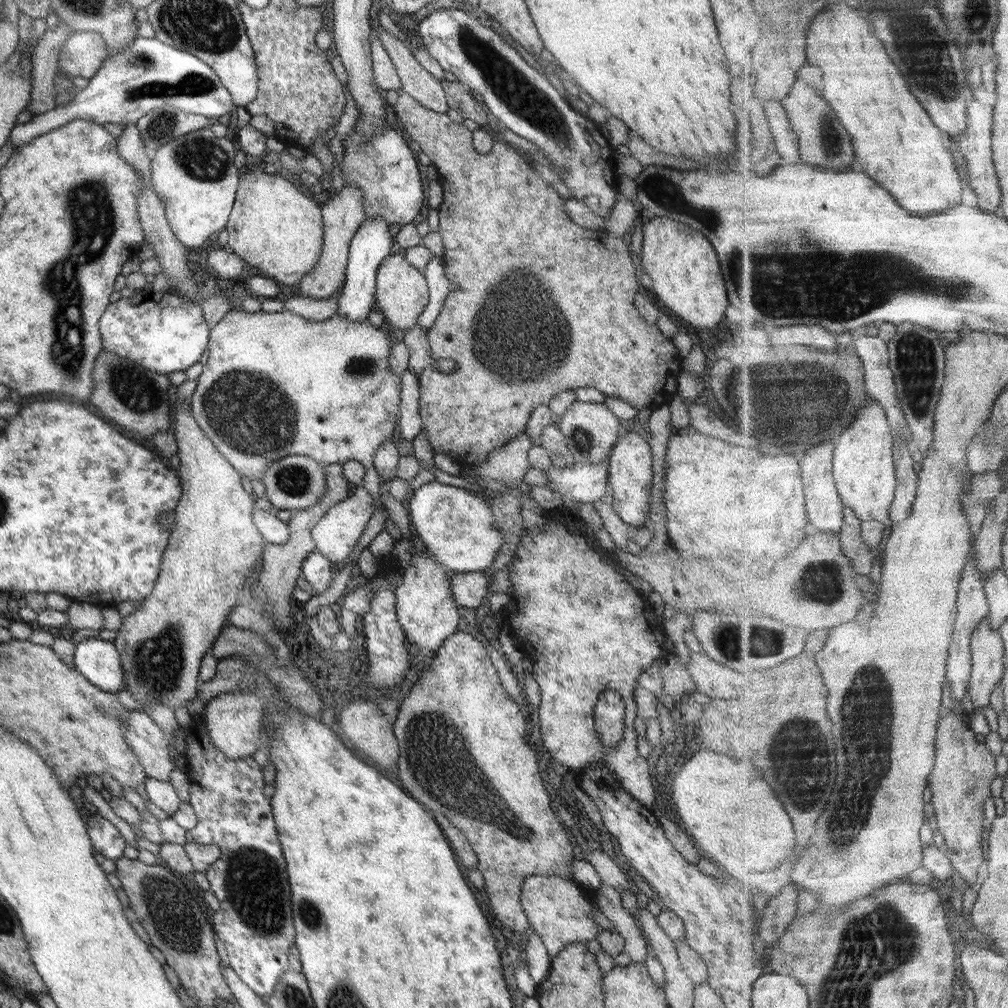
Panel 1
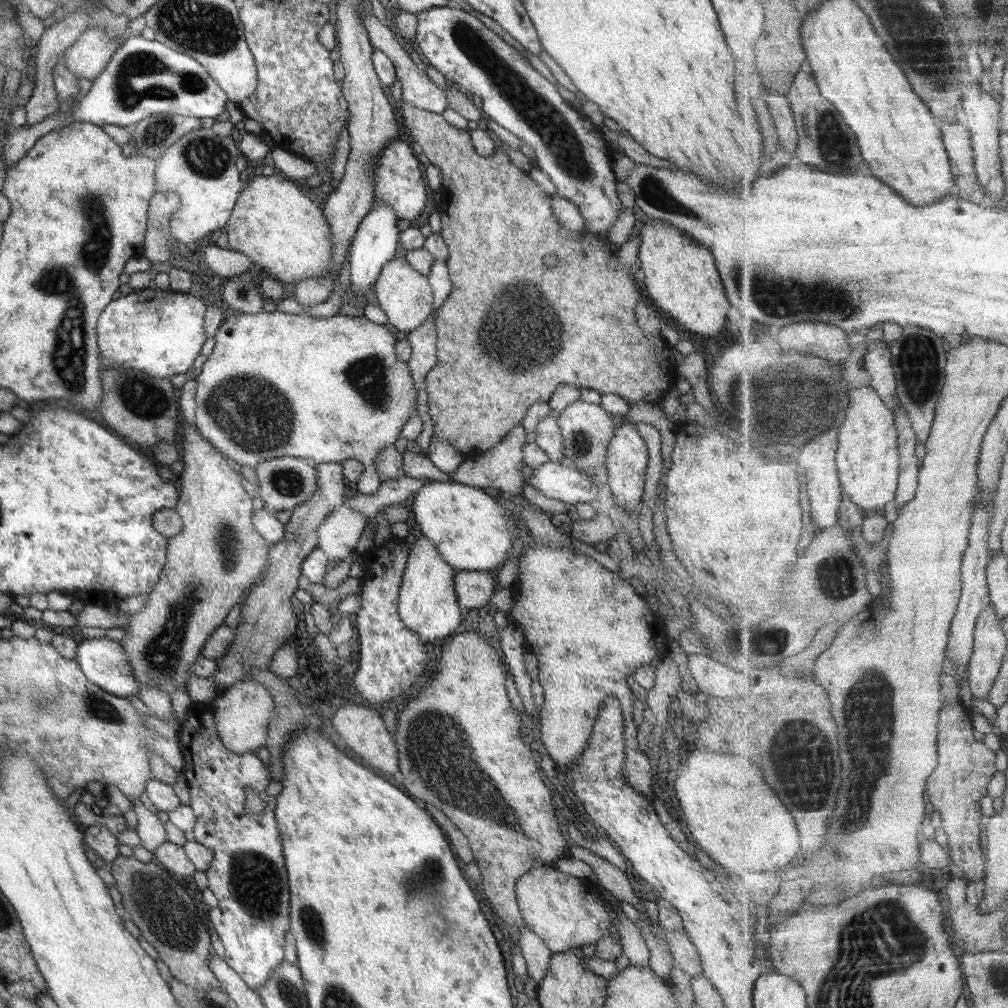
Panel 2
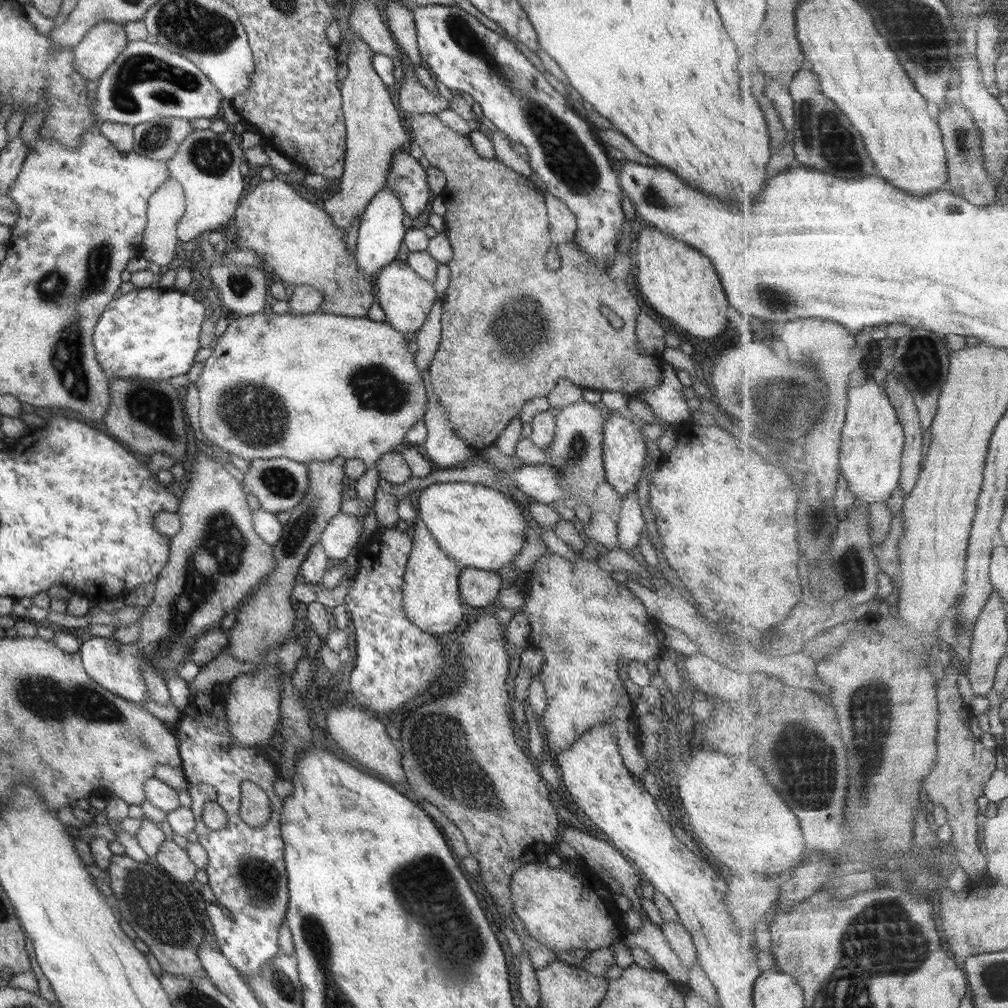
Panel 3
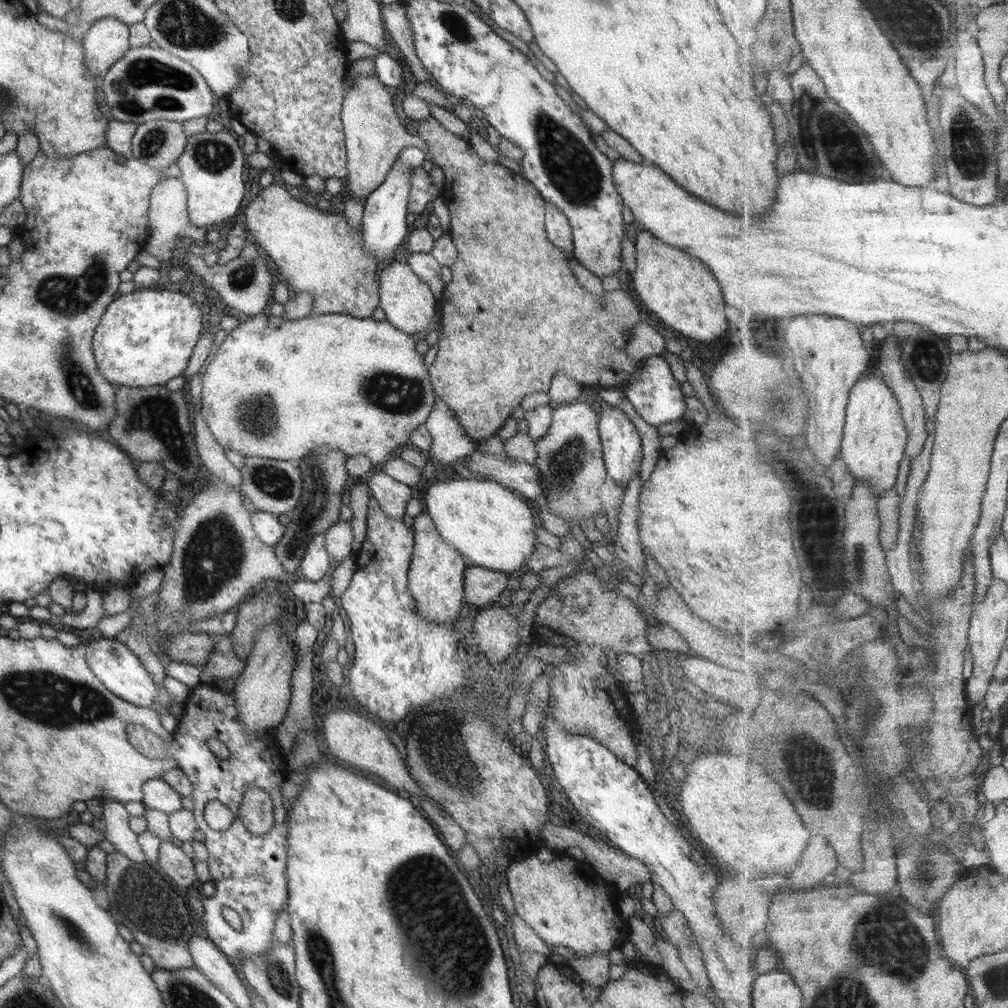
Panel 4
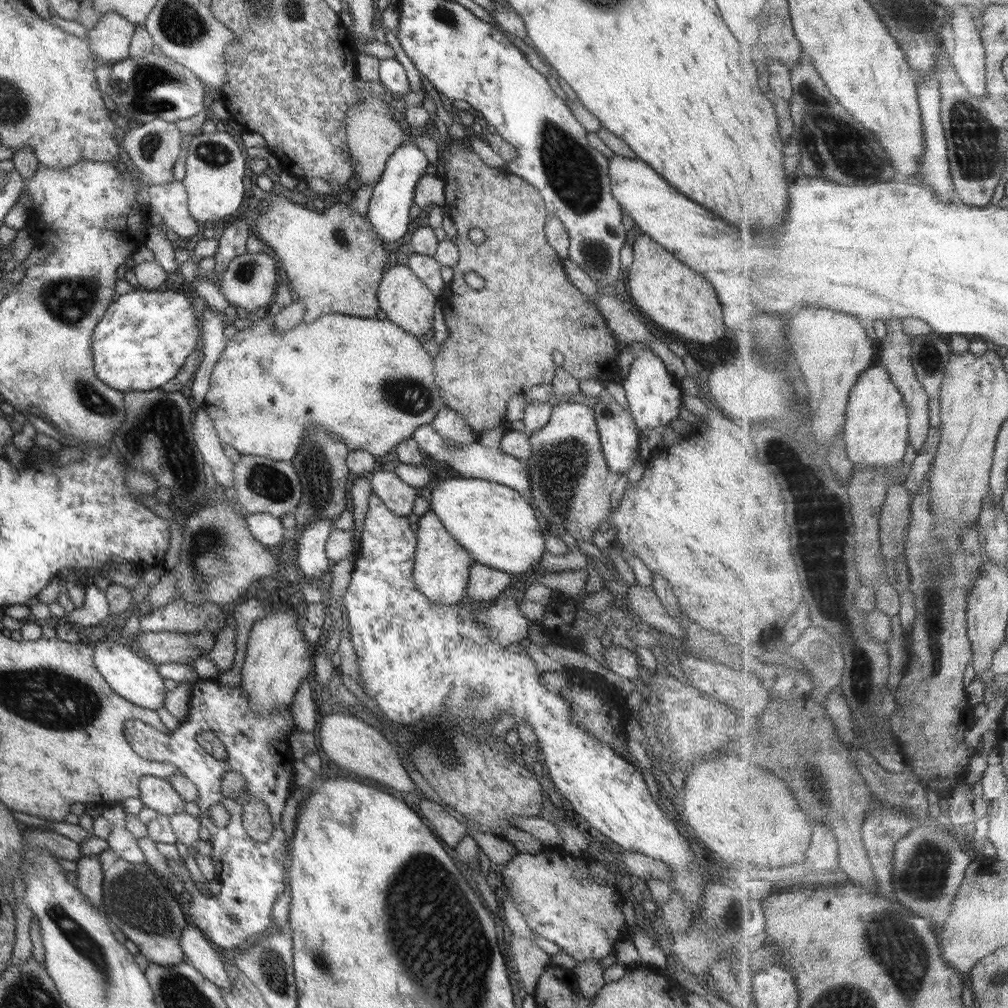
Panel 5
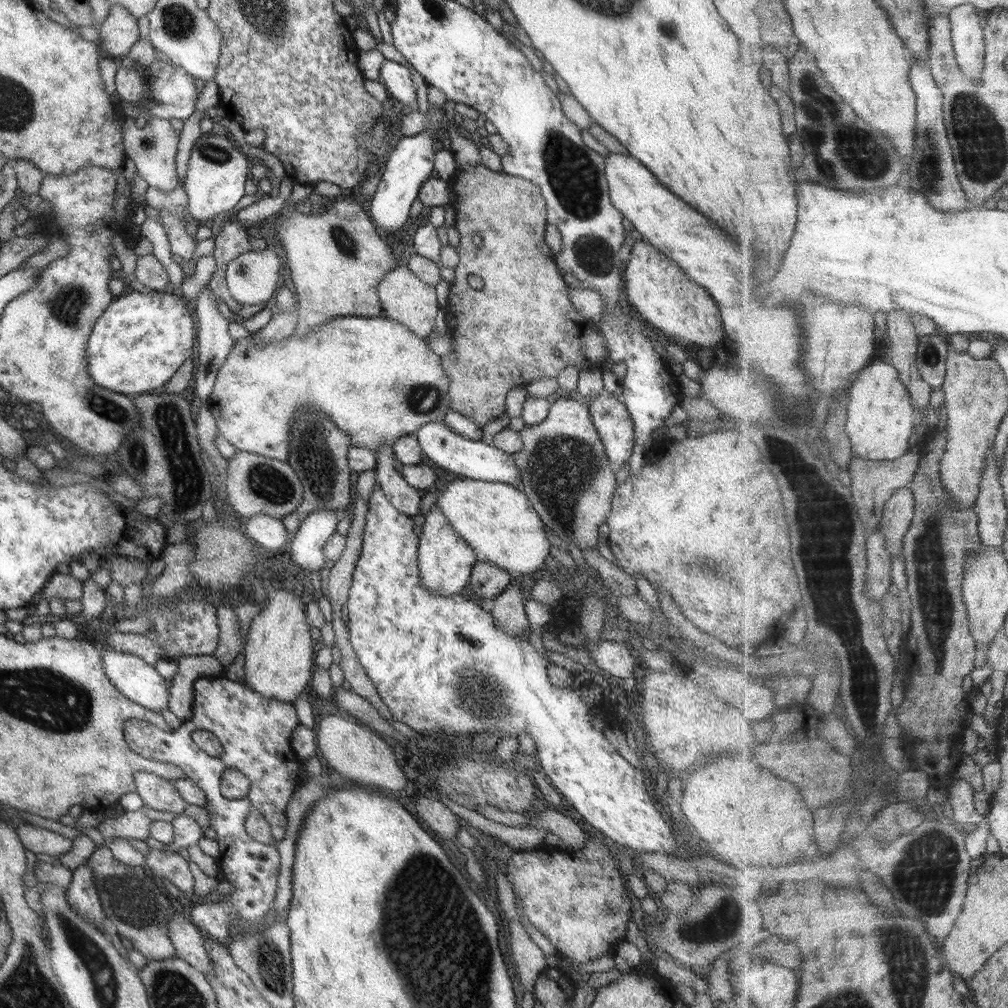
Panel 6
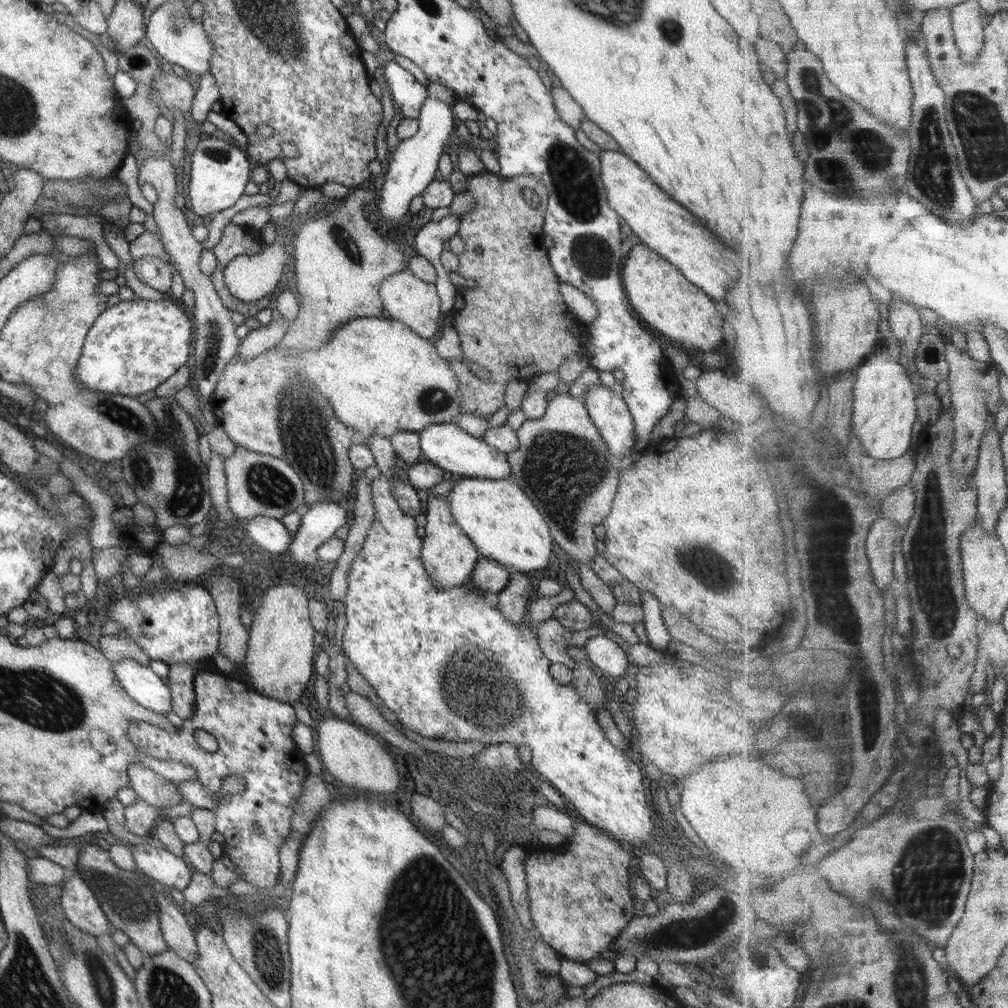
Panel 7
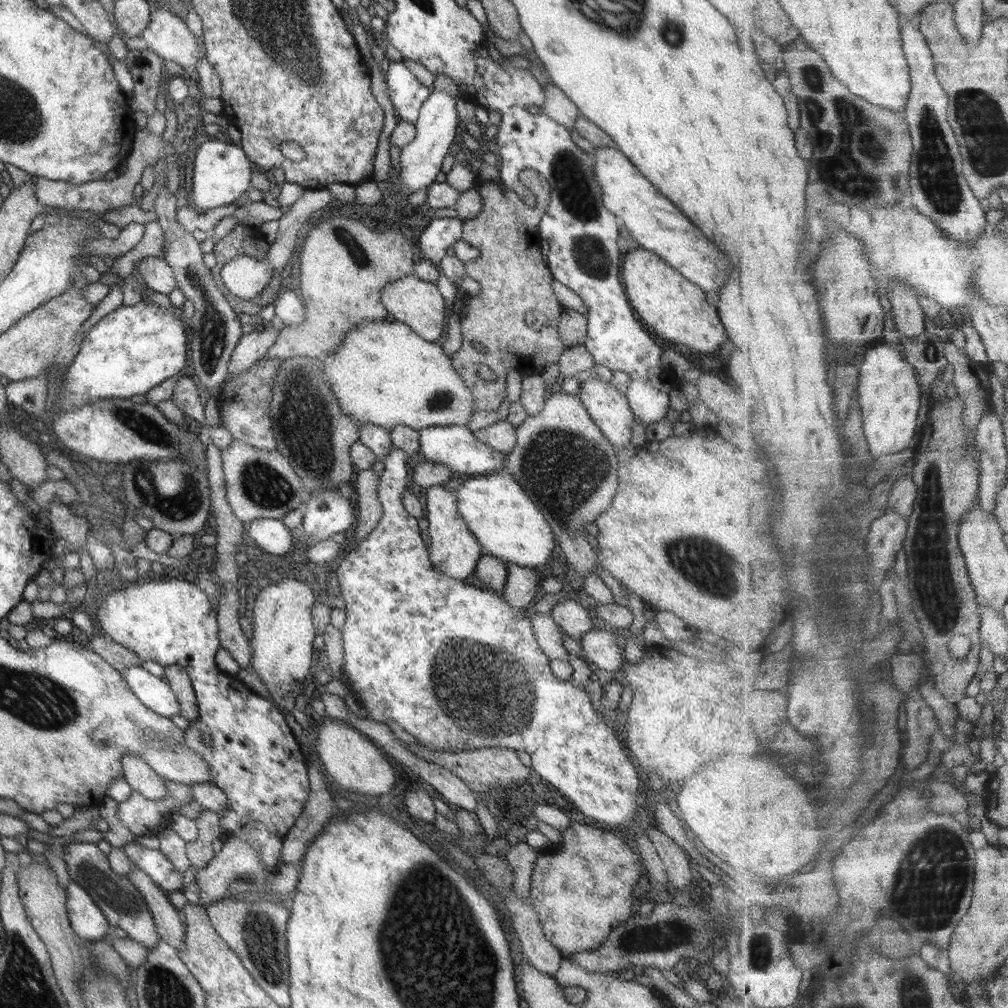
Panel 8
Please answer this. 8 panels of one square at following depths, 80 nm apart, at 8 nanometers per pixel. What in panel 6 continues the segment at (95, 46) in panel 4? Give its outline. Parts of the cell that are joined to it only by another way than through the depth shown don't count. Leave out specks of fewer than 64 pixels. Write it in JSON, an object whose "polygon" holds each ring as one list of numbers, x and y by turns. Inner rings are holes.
{"polygon":[[111,5,103,23,97,28,99,40,96,41,99,52,104,52,107,58,118,60,123,58,128,50,138,41,139,30,137,29,137,20,128,13,127,9,119,5]]}

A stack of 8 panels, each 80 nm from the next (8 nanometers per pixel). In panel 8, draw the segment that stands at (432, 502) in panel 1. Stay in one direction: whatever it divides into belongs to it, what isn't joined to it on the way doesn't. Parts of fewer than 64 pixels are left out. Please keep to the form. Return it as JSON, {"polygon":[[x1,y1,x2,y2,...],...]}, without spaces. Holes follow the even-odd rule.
{"polygon":[[506,470,463,478,455,492,455,501,460,517,481,546,483,554,530,569,550,561,556,546,552,530]]}

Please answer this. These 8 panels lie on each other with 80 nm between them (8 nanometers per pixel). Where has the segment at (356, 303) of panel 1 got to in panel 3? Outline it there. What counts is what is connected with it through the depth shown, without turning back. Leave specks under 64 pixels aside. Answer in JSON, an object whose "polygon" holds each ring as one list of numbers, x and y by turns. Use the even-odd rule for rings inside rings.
{"polygon":[[383,187,379,192,375,193,373,198,368,200,367,206,360,216,357,244,353,252,355,264,362,273,365,273,365,276,374,278,379,270,395,261,406,232,405,228,403,228,403,216,401,201,389,187]]}

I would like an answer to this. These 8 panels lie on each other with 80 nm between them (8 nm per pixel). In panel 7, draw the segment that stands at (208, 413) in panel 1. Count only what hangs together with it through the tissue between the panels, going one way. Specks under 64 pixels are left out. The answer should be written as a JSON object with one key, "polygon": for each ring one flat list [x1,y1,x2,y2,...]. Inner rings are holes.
{"polygon":[[355,318,348,320,331,335,329,342,315,351,283,352,273,348,263,354,241,361,235,357,223,369,210,399,216,425,221,427,230,442,247,450,274,457,283,457,283,446,278,429,278,400,284,395,291,379,307,381,322,394,334,410,339,422,364,436,363,444,372,434,389,438,397,431,423,430,429,424,451,423,461,412,458,380,448,366,448,360,437,356,435,348,426,339,395,319]]}

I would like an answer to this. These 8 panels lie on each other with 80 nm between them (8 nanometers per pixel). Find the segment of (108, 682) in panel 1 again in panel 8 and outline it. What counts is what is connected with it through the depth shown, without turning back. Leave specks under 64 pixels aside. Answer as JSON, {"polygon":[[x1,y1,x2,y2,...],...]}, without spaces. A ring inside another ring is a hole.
{"polygon":[[140,665,121,670,131,694,154,714,170,719,179,713,179,704,165,680,149,674]]}

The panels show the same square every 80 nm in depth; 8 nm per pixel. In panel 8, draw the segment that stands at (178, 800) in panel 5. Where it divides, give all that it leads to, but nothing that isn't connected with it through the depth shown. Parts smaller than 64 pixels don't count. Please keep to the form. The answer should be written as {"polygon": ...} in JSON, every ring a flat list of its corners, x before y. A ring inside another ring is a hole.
{"polygon":[[127,754,121,758,121,769,130,789,143,798,157,800,166,795,162,779,139,756]]}

